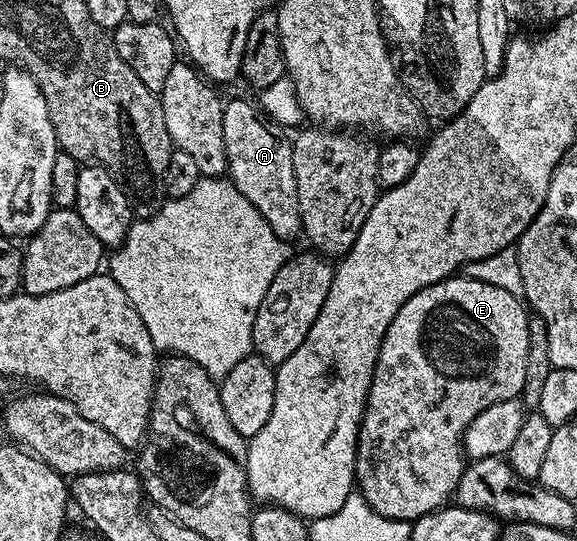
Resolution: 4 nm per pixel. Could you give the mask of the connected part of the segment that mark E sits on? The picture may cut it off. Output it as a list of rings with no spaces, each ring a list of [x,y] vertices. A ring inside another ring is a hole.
[[[455,274],[449,280],[441,280],[412,294],[412,298],[408,298],[408,302],[404,302],[404,306],[400,306],[396,318],[392,318],[392,326],[388,326],[388,330],[384,334],[380,354],[376,358],[374,377],[372,386],[368,390],[362,425],[358,431],[358,445],[354,459],[354,478],[357,491],[368,502],[368,506],[372,506],[372,510],[376,510],[376,514],[384,514],[384,518],[393,520],[413,522],[419,520],[421,516],[427,516],[430,512],[438,511],[439,508],[447,507],[453,501],[454,491],[468,463],[467,457],[464,455],[462,436],[472,422],[472,418],[476,418],[476,414],[480,414],[480,410],[488,410],[488,406],[496,406],[496,402],[513,400],[522,395],[524,366],[528,366],[529,329],[530,316],[519,297],[513,296],[498,286],[489,285],[488,282],[470,280],[461,274]]]

